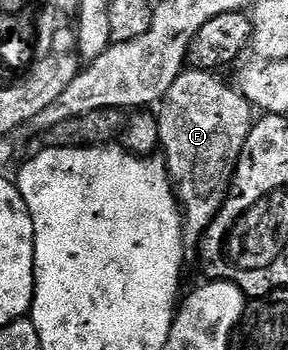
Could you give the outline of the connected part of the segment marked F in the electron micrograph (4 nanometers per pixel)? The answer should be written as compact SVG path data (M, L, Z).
M189 68L180 73L178 79L174 79L170 91L166 91L158 105L159 148L162 150L162 160L168 167L168 179L172 182L176 200L180 202L184 219L184 244L188 247L199 246L204 232L224 206L228 189L232 186L232 176L236 173L236 164L242 155L242 147L246 147L246 139L254 124L253 106L231 84L223 85L216 77L215 72Z

